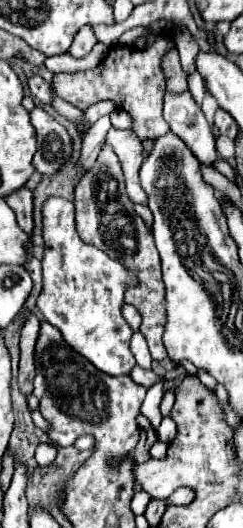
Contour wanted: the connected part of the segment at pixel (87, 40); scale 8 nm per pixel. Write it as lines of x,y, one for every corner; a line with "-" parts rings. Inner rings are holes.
84,25
84,27
76,33
76,37
74,37
72,45
70,45
70,55
74,55
74,57
88,55
94,45
96,45
96,37
94,37
94,33
92,33
92,27
90,27
90,25

